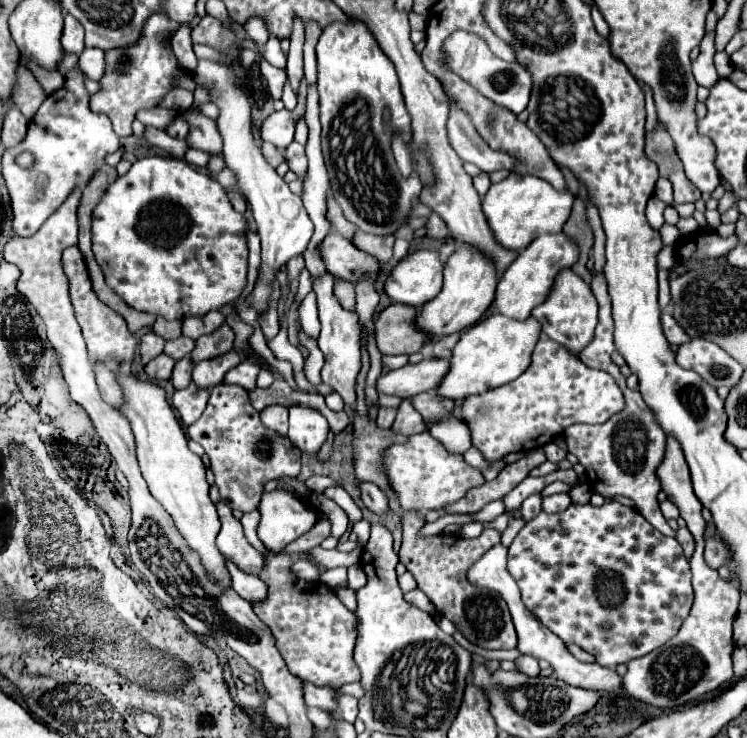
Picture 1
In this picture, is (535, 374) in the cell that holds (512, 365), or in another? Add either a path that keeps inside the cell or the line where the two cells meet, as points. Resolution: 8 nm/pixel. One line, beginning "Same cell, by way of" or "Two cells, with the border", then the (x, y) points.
Two cells, with the border (463, 401), (465, 401), (465, 398), (484, 394), (489, 390), (493, 390), (493, 388), (504, 386), (516, 380), (529, 367), (533, 350), (543, 334)

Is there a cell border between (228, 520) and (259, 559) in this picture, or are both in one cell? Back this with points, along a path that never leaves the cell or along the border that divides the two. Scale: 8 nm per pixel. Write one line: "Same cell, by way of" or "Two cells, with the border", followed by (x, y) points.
Same cell, by way of (246, 548)

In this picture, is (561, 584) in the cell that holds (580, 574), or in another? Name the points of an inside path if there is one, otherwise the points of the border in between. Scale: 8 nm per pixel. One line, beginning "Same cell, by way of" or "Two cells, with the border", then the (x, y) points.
Same cell, by way of (569, 576)

